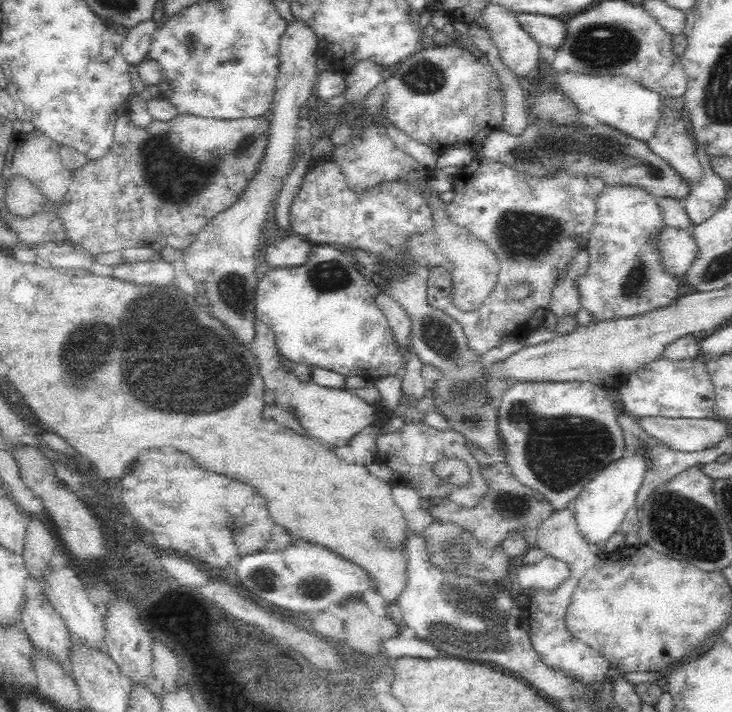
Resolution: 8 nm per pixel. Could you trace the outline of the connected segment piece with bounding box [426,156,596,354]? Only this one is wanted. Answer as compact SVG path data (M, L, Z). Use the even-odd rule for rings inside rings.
M476 158L472 160L468 166L460 166L456 176L454 176L454 200L448 204L448 216L468 228L474 236L478 236L480 240L488 242L488 248L496 254L498 262L500 262L500 276L498 276L498 284L494 286L494 290L474 308L474 310L462 310L456 302L456 292L452 292L454 288L454 278L450 272L446 272L444 268L434 268L434 270L426 270L428 272L428 284L426 284L426 302L428 306L432 306L434 310L442 310L446 314L450 314L452 318L456 318L464 330L466 336L472 344L472 348L480 350L480 352L488 352L500 344L504 344L508 338L518 338L518 340L526 340L528 334L536 332L544 320L546 320L546 312L550 310L550 298L552 298L552 286L556 276L560 276L560 272L564 270L564 266L570 266L570 262L576 256L582 256L582 248L578 246L578 242L574 240L574 236L584 236L588 238L590 228L594 224L594 190L590 188L586 178L576 178L572 176L564 166L554 166L546 176L530 176L530 172L514 168L514 166L506 166L502 162L494 162L488 158ZM514 280L526 280L532 282L534 292L528 300L508 300L504 294L504 284L514 282Z

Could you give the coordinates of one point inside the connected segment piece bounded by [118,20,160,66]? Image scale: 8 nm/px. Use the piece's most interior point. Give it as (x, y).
(138, 43)

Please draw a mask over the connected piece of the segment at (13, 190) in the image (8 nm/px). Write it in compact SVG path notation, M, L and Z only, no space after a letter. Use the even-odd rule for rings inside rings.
M14 178L14 182L8 188L8 196L6 196L6 204L14 214L22 214L28 216L34 210L38 210L42 206L44 198L40 196L38 188L34 188L26 178Z

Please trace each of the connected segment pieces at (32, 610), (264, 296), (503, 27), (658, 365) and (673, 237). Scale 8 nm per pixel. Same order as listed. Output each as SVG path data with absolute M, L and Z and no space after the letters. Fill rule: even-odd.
M44 594L24 596L18 616L34 646L46 648L60 660L60 664L68 664L68 624L64 624Z
M314 244L312 256L304 266L270 268L262 278L254 282L254 316L270 326L280 352L296 364L306 362L314 368L336 370L340 374L362 376L368 380L376 380L380 376L400 376L402 356L392 344L392 330L386 314L368 294L370 282L372 280L340 248L334 244Z
M490 4L480 16L490 22L492 38L506 68L520 78L540 66L540 42L522 28L516 12L508 12L504 6Z
M696 354L692 358L670 358L662 356L658 360L648 362L644 368L630 374L624 386L618 386L622 398L622 410L630 414L634 420L644 418L714 418L716 412L716 386L712 374L708 370L708 358L704 354Z
M662 222L660 228L654 230L654 234L646 236L646 242L656 250L660 258L662 270L676 278L684 276L688 266L694 262L698 254L698 244L690 230L686 228L674 228Z

